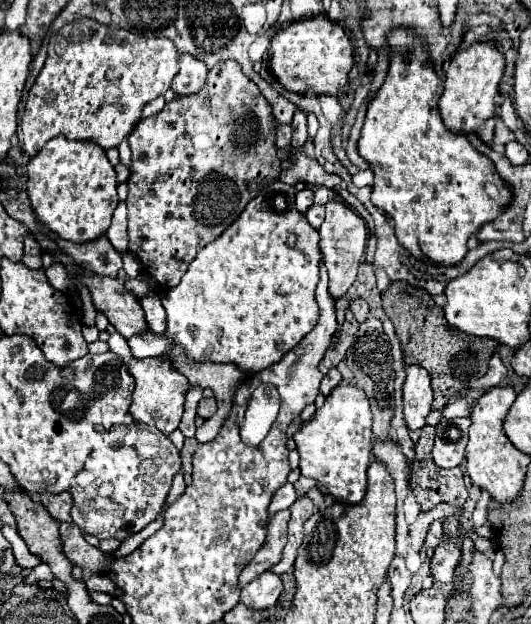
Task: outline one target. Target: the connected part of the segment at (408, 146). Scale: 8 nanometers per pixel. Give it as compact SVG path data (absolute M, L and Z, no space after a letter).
M392 29L384 45L390 65L388 75L368 103L366 121L358 139L358 153L370 163L374 171L372 203L394 221L394 231L402 247L406 247L414 257L422 253L440 265L456 265L464 259L468 251L468 237L474 235L484 223L496 219L510 203L510 187L502 183L492 161L478 153L466 135L452 133L442 123L438 113L438 99L442 93L442 79L430 65L428 43L406 29Z

